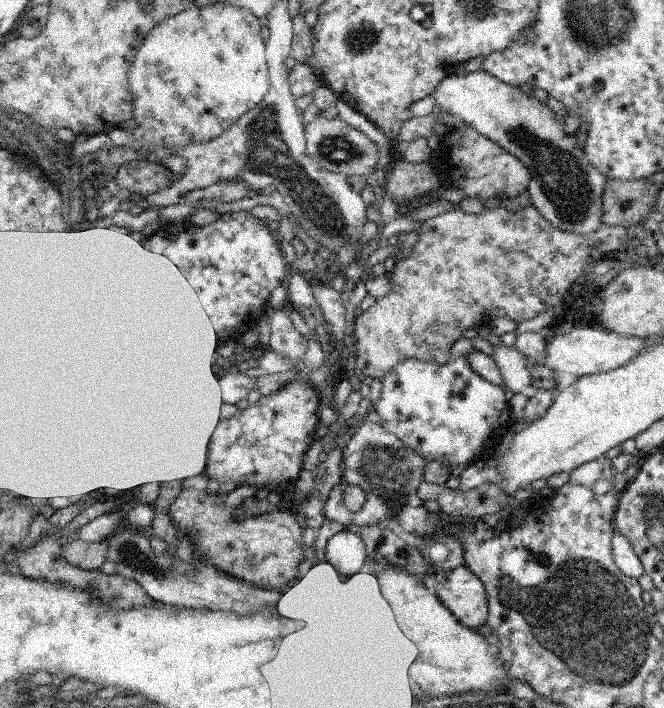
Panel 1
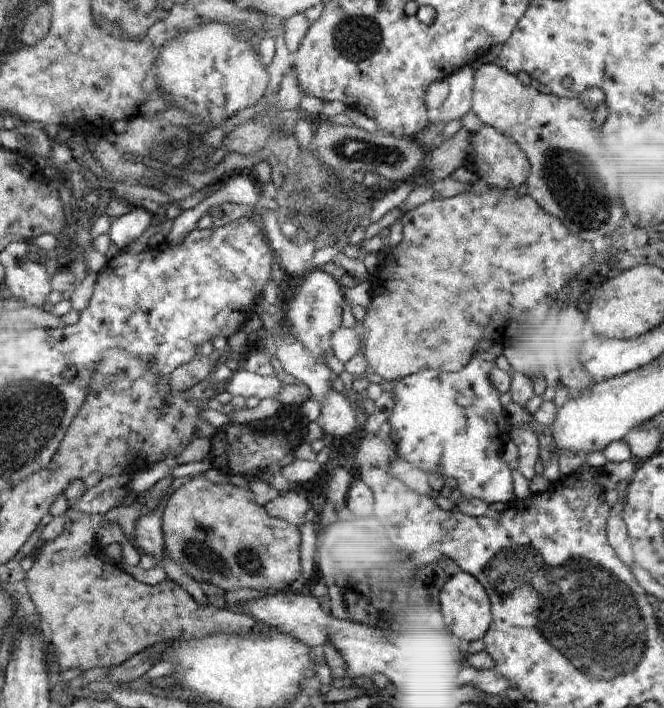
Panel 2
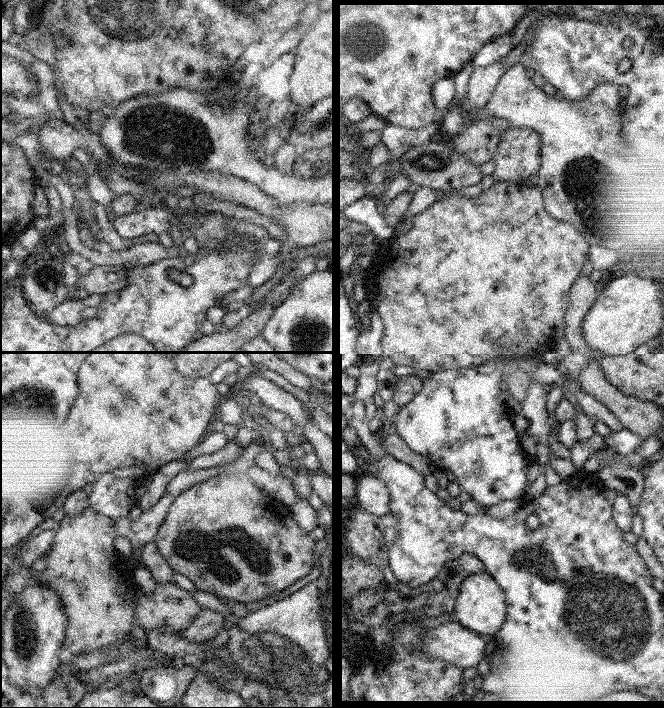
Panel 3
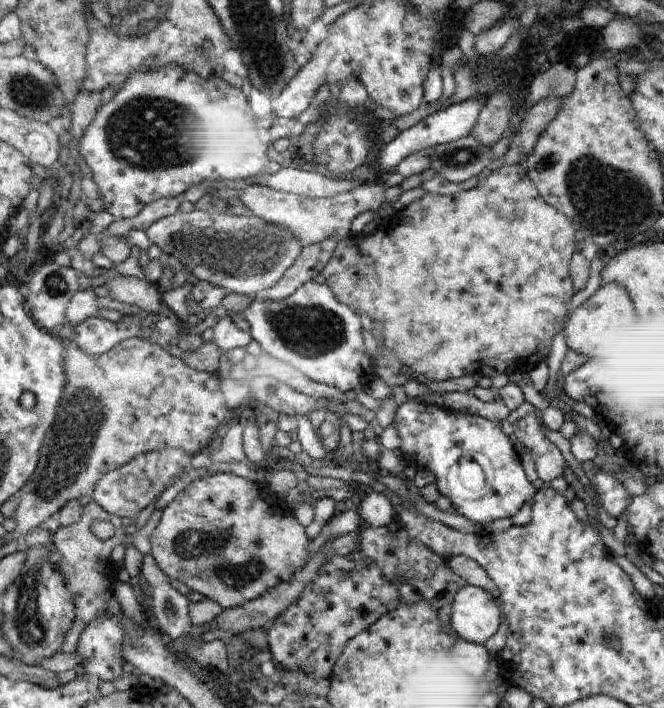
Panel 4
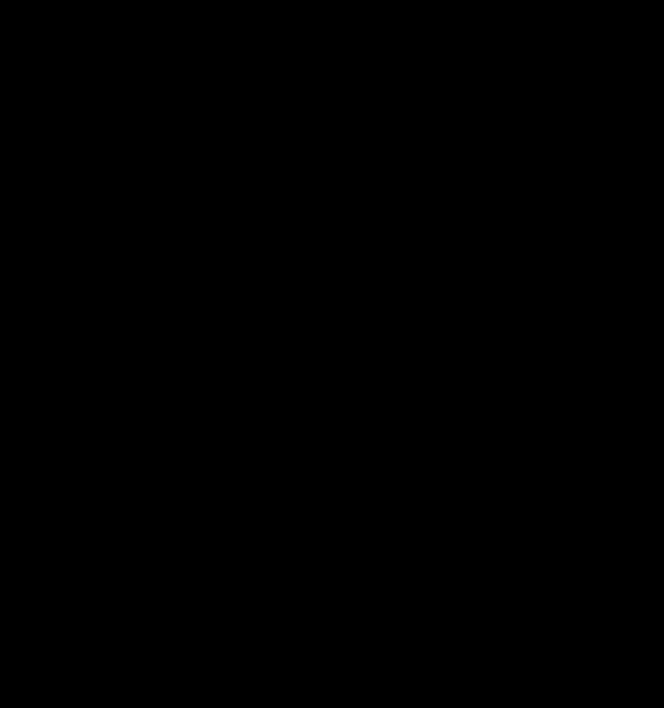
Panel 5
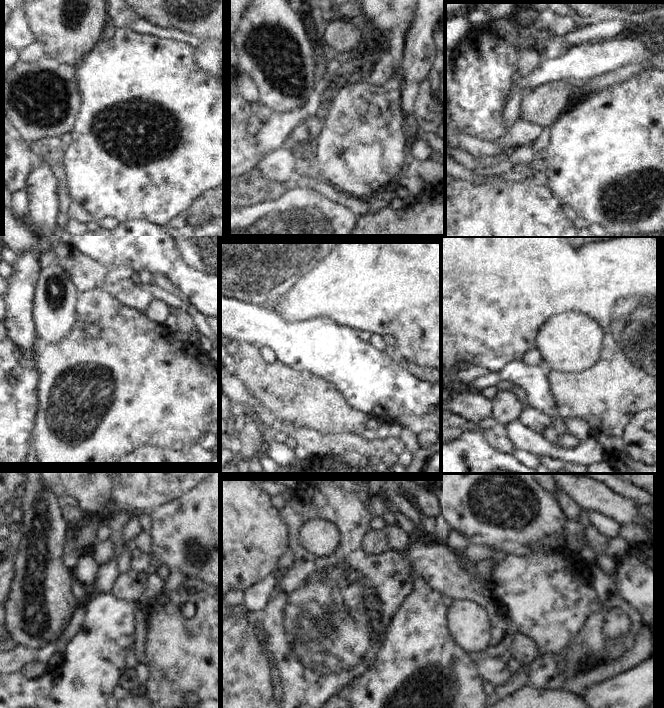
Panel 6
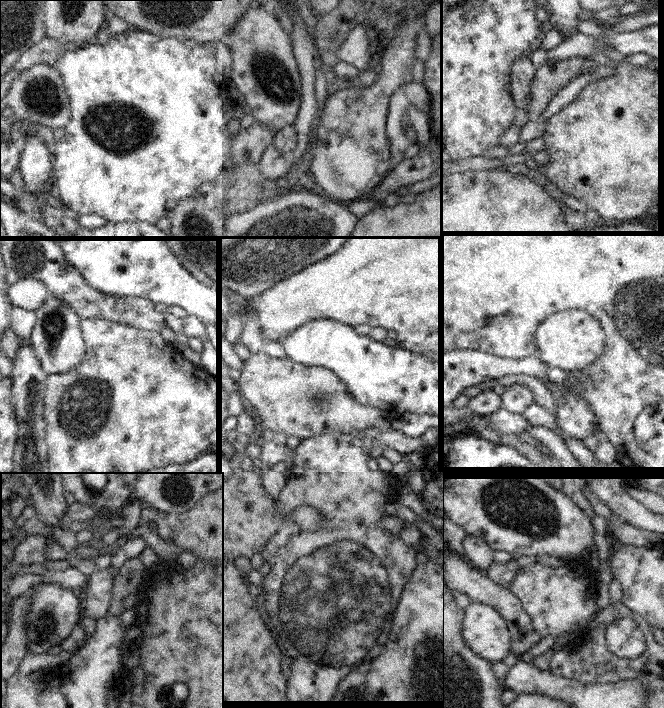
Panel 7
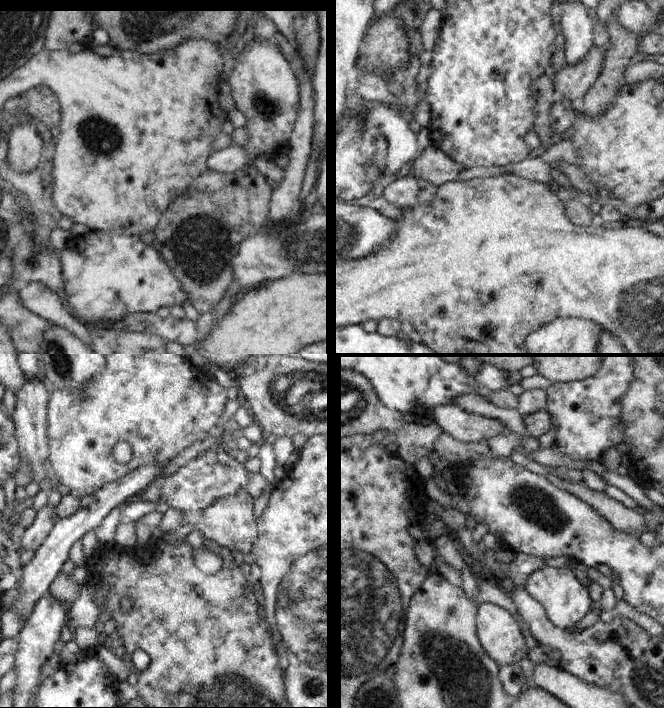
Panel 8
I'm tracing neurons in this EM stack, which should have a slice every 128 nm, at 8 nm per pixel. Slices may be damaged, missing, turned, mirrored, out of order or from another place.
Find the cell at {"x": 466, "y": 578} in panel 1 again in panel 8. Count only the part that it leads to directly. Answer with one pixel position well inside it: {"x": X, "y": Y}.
{"x": 498, "y": 632}

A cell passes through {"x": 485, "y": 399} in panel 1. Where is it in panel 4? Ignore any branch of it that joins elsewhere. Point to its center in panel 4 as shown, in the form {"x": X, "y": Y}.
{"x": 489, "y": 484}

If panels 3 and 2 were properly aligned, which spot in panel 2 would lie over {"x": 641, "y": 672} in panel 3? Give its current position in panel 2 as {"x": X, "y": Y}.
{"x": 631, "y": 679}

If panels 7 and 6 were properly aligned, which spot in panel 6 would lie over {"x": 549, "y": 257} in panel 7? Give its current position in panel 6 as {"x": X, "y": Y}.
{"x": 541, "y": 263}

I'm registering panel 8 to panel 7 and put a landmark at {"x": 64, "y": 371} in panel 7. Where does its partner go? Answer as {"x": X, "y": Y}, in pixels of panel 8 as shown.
{"x": 65, "y": 364}

